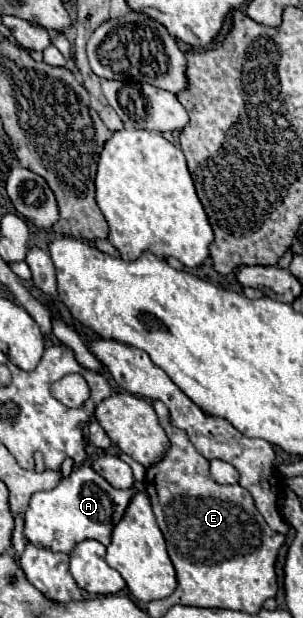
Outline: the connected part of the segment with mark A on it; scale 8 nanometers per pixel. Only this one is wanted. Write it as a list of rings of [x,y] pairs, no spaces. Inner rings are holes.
[[[77,466],[67,480],[61,480],[53,490],[41,490],[31,496],[29,508],[25,512],[25,528],[23,534],[27,542],[41,546],[63,550],[69,554],[83,540],[97,540],[109,546],[111,530],[121,520],[133,492],[143,490],[141,482],[135,482],[131,490],[113,488],[103,476],[99,476],[91,466]]]

